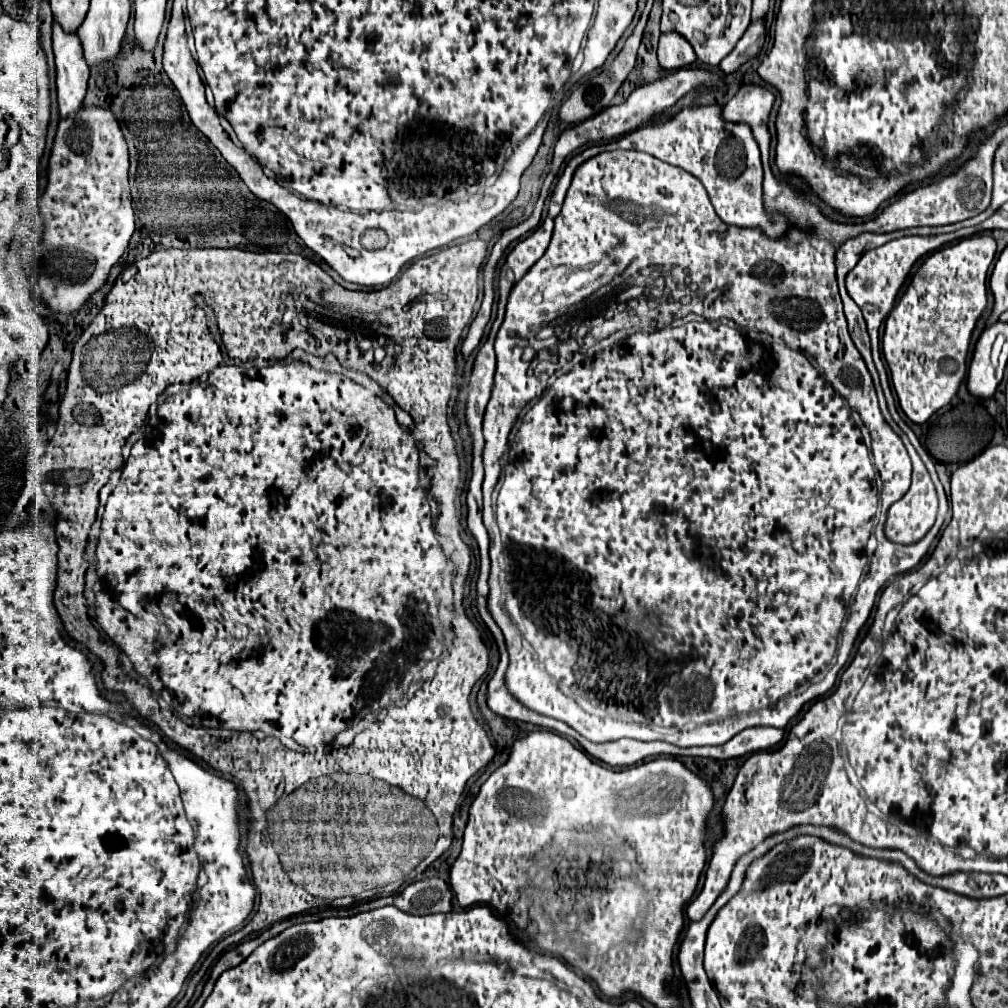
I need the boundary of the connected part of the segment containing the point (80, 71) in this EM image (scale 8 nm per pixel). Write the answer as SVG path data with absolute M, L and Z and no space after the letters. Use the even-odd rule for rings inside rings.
M58 22L52 26L52 46L56 56L56 88L60 116L76 112L86 96L88 64L84 62L84 52L78 34L68 34Z

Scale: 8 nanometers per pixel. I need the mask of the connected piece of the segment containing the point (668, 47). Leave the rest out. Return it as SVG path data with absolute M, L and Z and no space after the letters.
M664 34L658 44L658 62L664 70L680 70L696 62L696 54L686 38L680 34Z

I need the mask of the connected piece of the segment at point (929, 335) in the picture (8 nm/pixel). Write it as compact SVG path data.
M976 234L940 248L912 276L904 296L886 318L882 353L892 374L898 404L916 424L924 424L936 410L948 406L966 376L970 336L988 304L986 274L994 254L996 242L988 234Z

